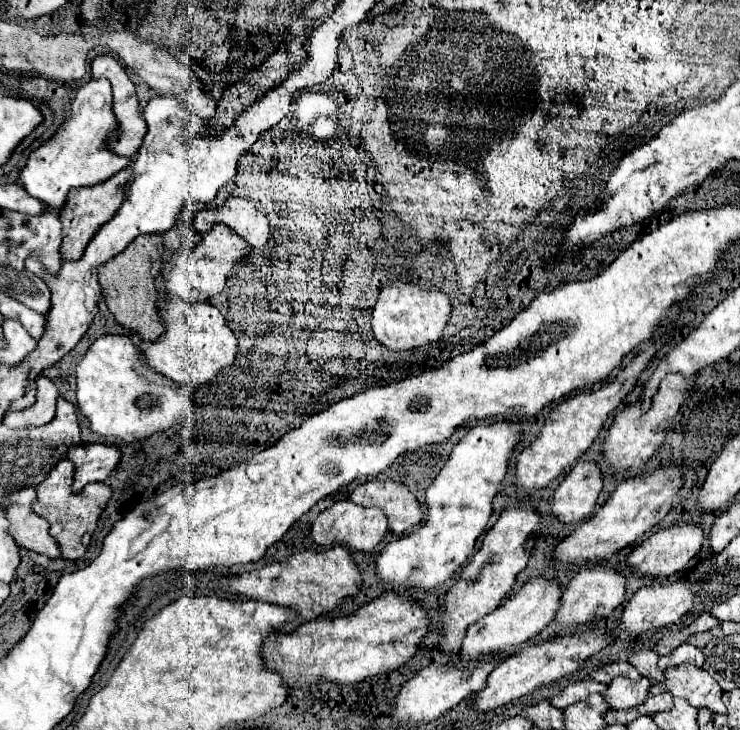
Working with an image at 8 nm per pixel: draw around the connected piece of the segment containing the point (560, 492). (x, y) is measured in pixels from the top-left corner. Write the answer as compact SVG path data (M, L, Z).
M578 462L554 494L552 514L564 524L584 520L602 490L602 470L594 462Z

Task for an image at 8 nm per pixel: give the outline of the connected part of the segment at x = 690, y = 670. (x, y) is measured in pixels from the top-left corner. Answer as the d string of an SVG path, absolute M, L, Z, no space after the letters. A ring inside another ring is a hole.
M692 664L668 666L664 672L666 680L650 688L650 694L670 692L672 696L684 698L694 708L708 708L714 714L724 714L722 688L718 682L702 668Z

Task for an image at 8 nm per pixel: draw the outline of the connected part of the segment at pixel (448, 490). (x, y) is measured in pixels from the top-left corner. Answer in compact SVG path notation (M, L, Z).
M512 421L472 426L452 450L438 478L426 490L426 524L416 532L386 544L376 560L378 576L398 586L400 592L406 592L402 590L406 586L430 590L450 580L456 568L466 562L478 536L484 532L492 514L492 500L508 472L512 450L522 440L522 428Z

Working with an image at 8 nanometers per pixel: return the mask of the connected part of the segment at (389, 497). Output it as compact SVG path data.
M372 480L358 486L350 500L360 506L376 506L386 512L390 530L396 534L416 528L424 514L416 496L402 484L394 480Z

